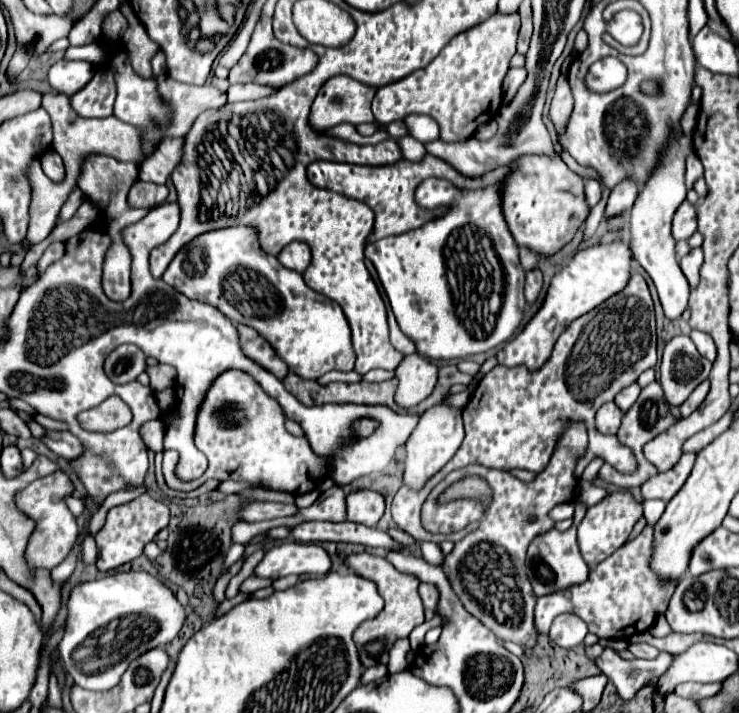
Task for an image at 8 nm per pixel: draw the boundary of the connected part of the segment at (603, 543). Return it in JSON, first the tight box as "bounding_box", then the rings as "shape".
{"bounding_box":[577,491,643,567],"shape":[[[631,491],[607,493],[607,497],[601,499],[597,505],[587,507],[583,521],[577,527],[577,541],[579,541],[579,549],[585,563],[589,567],[595,567],[603,559],[607,559],[611,553],[615,553],[621,545],[625,545],[625,541],[631,535],[633,525],[637,523],[641,515],[643,515],[643,505],[633,497]]]}

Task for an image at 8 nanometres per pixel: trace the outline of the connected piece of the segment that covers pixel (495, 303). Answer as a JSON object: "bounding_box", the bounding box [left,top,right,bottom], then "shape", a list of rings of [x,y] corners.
{"bounding_box":[365,179,525,359],"shape":[[[425,179],[421,183],[421,187],[417,187],[415,195],[417,195],[417,203],[425,209],[435,209],[435,207],[441,207],[441,205],[449,205],[451,211],[445,217],[429,221],[419,229],[413,229],[413,231],[407,231],[407,233],[401,233],[401,235],[393,235],[393,237],[385,237],[385,239],[379,239],[375,243],[369,243],[367,249],[365,249],[365,257],[369,257],[373,261],[377,273],[379,273],[379,279],[383,283],[383,289],[385,289],[387,297],[389,297],[389,303],[391,303],[391,309],[393,309],[395,319],[399,323],[399,329],[415,343],[417,353],[427,357],[427,359],[463,359],[467,355],[483,353],[483,351],[489,351],[489,349],[497,347],[499,343],[507,341],[515,333],[515,329],[521,323],[523,309],[525,309],[525,297],[523,297],[525,271],[519,265],[519,247],[517,247],[511,231],[507,229],[507,223],[505,223],[503,213],[501,213],[501,189],[499,189],[499,185],[479,189],[479,191],[461,191],[461,189],[457,189],[455,185],[451,185],[443,179]]]}

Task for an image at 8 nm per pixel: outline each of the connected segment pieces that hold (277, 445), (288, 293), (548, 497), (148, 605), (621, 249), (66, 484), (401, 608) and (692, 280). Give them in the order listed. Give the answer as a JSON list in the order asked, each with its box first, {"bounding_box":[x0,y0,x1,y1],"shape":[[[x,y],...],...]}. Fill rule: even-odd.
[{"bounding_box":[163,371,329,495],"shape":[[[225,371],[215,379],[199,409],[195,445],[209,459],[209,467],[199,479],[193,481],[183,481],[175,475],[179,457],[175,451],[163,453],[163,475],[171,489],[193,491],[207,479],[243,479],[259,483],[267,489],[299,495],[313,491],[329,473],[329,459],[315,455],[305,437],[293,437],[285,429],[283,413],[277,401],[271,399],[253,381],[253,377],[243,371]]]},{"bounding_box":[163,225,355,379],"shape":[[[237,225],[201,233],[197,239],[181,247],[181,251],[173,257],[167,271],[163,273],[163,281],[189,299],[217,307],[233,323],[253,327],[289,365],[289,371],[301,379],[317,379],[329,371],[353,371],[355,355],[351,349],[351,331],[341,307],[337,307],[337,303],[333,303],[329,297],[313,293],[303,283],[301,273],[283,267],[277,257],[265,253],[259,245],[255,227]]]},{"bounding_box":[421,423,587,649],"shape":[[[573,423],[559,439],[547,469],[535,475],[533,481],[525,483],[513,477],[509,471],[469,465],[469,467],[451,471],[437,487],[433,487],[427,501],[423,503],[423,513],[421,513],[423,527],[431,533],[451,533],[451,531],[463,529],[471,521],[481,521],[477,531],[465,535],[461,541],[455,543],[453,551],[443,559],[441,569],[445,571],[463,607],[471,615],[475,615],[485,627],[489,627],[499,639],[513,641],[527,649],[537,645],[539,631],[535,629],[535,623],[533,623],[533,609],[535,609],[537,597],[533,595],[533,587],[525,575],[525,553],[529,543],[537,535],[549,531],[555,525],[553,519],[549,517],[549,511],[555,505],[567,503],[573,499],[575,495],[573,491],[577,487],[577,479],[573,477],[573,471],[581,455],[585,455],[585,447],[587,447],[585,425]],[[467,475],[481,475],[489,481],[495,497],[487,507],[487,511],[477,501],[469,501],[469,499],[437,505],[435,501],[437,495],[443,489],[447,489],[451,483]],[[529,517],[535,517],[535,521],[529,521]],[[487,543],[493,547],[487,547]]]},{"bounding_box":[59,571,191,691],"shape":[[[147,571],[115,573],[81,583],[71,591],[67,609],[67,631],[59,643],[59,655],[73,681],[91,691],[107,691],[109,687],[115,687],[137,655],[171,643],[191,611],[189,605],[177,601],[173,589]],[[111,621],[121,623],[119,627],[111,627]]]},{"bounding_box":[497,241,631,371],"shape":[[[623,241],[601,243],[601,245],[579,251],[551,279],[543,305],[533,315],[533,319],[523,327],[523,331],[517,333],[509,343],[503,345],[503,349],[497,353],[497,361],[505,367],[515,367],[515,365],[523,363],[529,371],[541,369],[553,351],[553,343],[557,341],[561,331],[565,331],[565,327],[571,321],[575,321],[577,317],[595,309],[605,299],[613,297],[617,291],[621,291],[627,285],[629,267],[631,267],[631,249]]]},{"bounding_box":[17,471,79,569],"shape":[[[55,471],[47,477],[35,479],[31,483],[31,487],[25,487],[19,495],[17,495],[17,507],[27,513],[31,519],[35,519],[37,527],[29,539],[27,545],[27,563],[31,569],[53,569],[57,567],[71,551],[77,535],[79,535],[79,527],[77,527],[77,519],[73,517],[73,513],[69,511],[65,497],[69,497],[73,493],[75,485],[69,479],[67,473],[63,471]]]},{"bounding_box":[345,553,425,669],"shape":[[[369,553],[349,555],[349,557],[345,557],[345,565],[351,567],[357,575],[373,581],[377,585],[379,595],[385,599],[383,611],[375,619],[361,623],[361,627],[353,633],[353,641],[357,643],[361,665],[363,665],[363,669],[369,669],[369,667],[379,665],[379,663],[387,665],[389,651],[391,651],[393,643],[401,637],[409,637],[409,633],[425,621],[423,619],[423,603],[421,603],[421,597],[417,593],[419,579],[413,577],[413,575],[397,571],[387,559],[375,557],[375,555],[369,555]]]},{"bounding_box":[681,247,703,287],"shape":[[[701,247],[691,249],[689,255],[681,259],[681,269],[683,269],[683,273],[685,273],[685,277],[687,277],[687,281],[689,281],[691,287],[697,287],[699,285],[699,269],[703,260],[703,250]]]}]

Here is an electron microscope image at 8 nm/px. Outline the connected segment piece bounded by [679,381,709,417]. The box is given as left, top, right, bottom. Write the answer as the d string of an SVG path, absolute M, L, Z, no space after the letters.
M703 381L703 383L689 395L689 399L679 407L679 409L681 409L681 415L683 415L683 417L689 417L689 415L703 403L703 399L707 397L707 393L709 393L709 381Z

